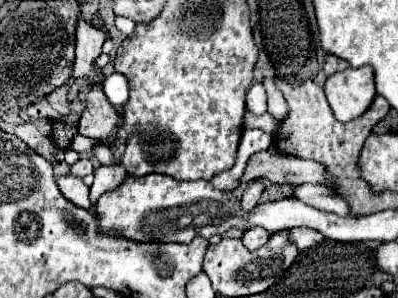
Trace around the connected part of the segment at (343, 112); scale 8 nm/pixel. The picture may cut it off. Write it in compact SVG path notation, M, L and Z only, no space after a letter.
M347 67L335 75L329 75L325 81L325 97L337 121L351 121L359 117L377 95L373 69L365 67Z

